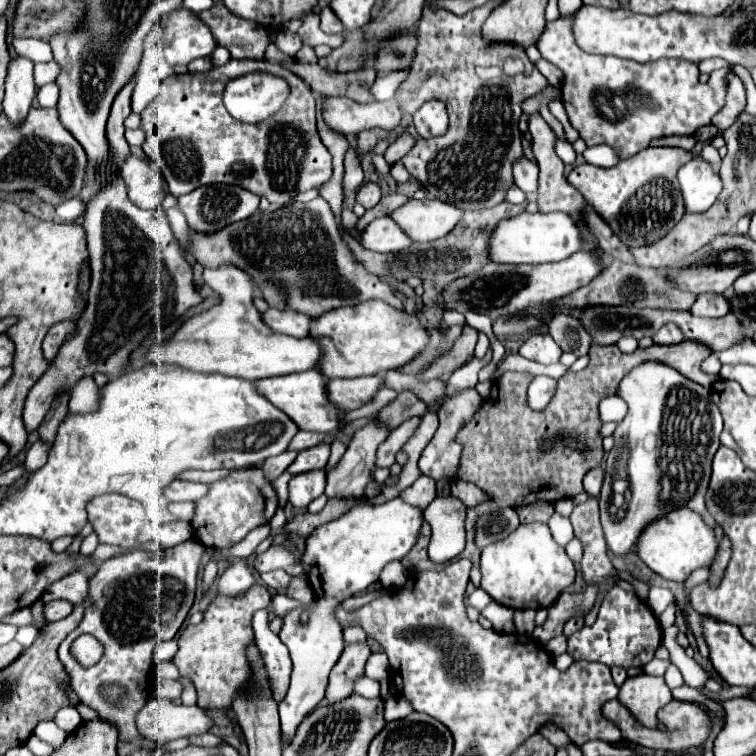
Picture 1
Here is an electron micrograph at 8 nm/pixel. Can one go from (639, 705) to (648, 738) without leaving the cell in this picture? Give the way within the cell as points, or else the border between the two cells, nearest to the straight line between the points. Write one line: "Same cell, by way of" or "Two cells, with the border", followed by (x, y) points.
Two cells, with the border (618, 699), (621, 704), (628, 708), (628, 711), (632, 712), (636, 721), (645, 726), (645, 728), (651, 730), (661, 728)

